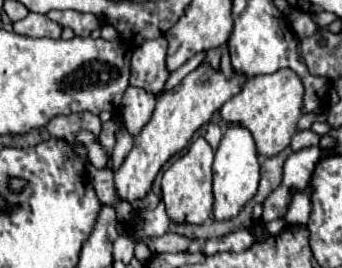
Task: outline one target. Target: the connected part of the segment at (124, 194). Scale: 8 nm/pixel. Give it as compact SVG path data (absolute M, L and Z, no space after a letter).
M201 63L177 87L173 87L171 91L167 91L163 97L159 97L151 119L143 125L143 129L139 131L139 135L135 135L133 149L125 157L123 165L113 171L115 173L117 199L119 201L129 201L129 203L133 203L137 199L145 199L147 193L151 191L151 185L153 185L157 173L161 171L161 167L173 155L177 155L179 151L183 151L189 145L191 135L201 125L209 123L211 115L215 111L219 111L223 107L223 103L227 99L231 99L241 89L243 81L245 81L245 77L237 75L235 71L233 71L233 77L227 79L221 69L215 71L209 65Z

